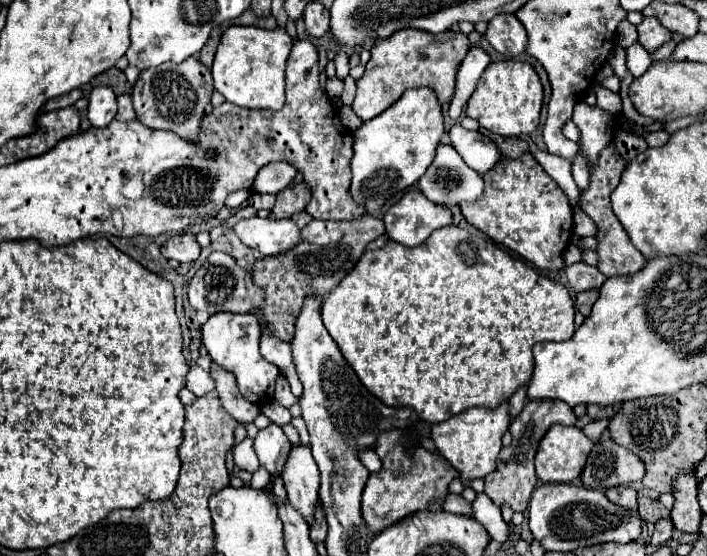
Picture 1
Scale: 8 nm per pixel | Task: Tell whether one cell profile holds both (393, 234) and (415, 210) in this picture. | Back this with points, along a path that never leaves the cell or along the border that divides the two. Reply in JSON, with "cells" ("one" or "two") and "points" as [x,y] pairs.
{"cells":"one","points":[[411,223]]}

